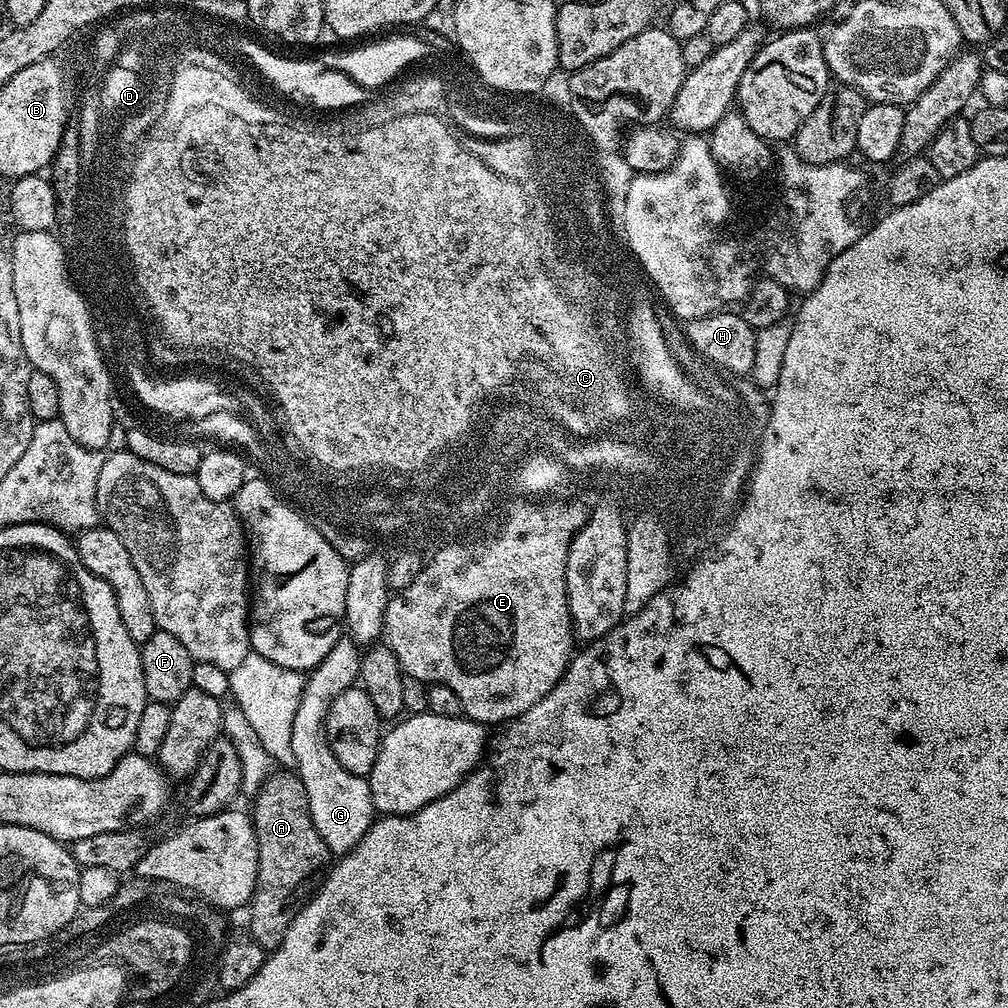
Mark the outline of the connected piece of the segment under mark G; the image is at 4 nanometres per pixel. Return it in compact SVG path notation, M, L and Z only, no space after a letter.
M341 638L334 642L330 654L326 654L326 658L322 658L322 662L318 662L318 666L307 673L298 710L294 710L294 726L290 734L290 746L296 759L295 771L302 786L306 786L310 818L314 818L318 834L332 854L351 852L354 846L358 846L366 830L370 830L374 819L367 779L346 770L346 766L334 758L334 750L330 750L324 729L326 714L334 698L357 683L361 655L361 649L351 638Z

